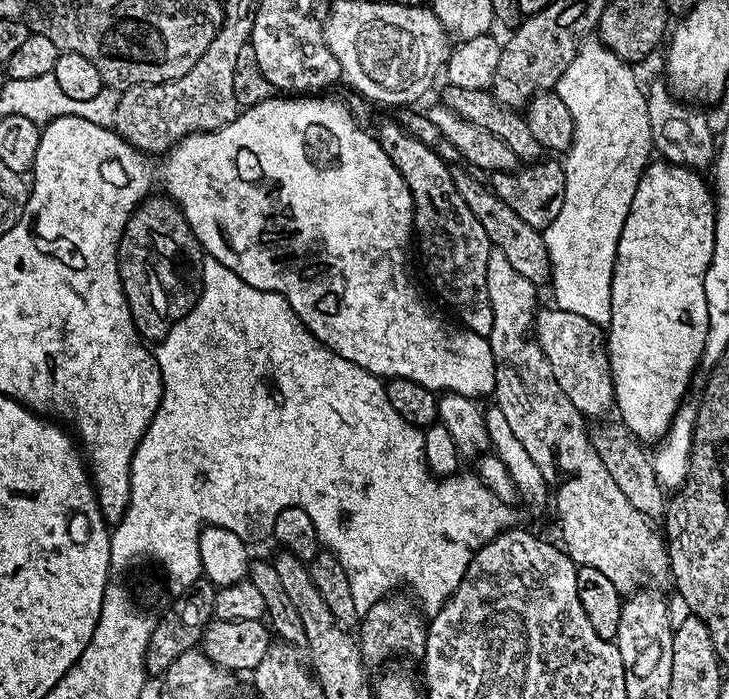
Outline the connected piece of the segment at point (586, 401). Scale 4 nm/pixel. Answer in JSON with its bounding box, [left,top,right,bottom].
[534,306,616,418]

